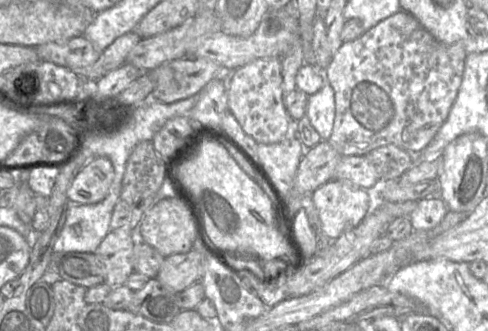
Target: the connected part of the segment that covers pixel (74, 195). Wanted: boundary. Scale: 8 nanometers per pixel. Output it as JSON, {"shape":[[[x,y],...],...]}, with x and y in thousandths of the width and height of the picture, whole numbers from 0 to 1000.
{"shape":[[[195,474],[152,538],[137,577],[139,601],[154,616],[201,613],[221,586],[232,538],[227,486],[217,474]]]}

